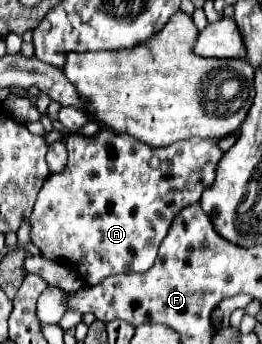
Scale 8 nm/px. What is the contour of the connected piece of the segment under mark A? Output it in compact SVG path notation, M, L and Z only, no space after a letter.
M107 127L93 137L69 135L65 139L69 161L65 171L49 175L43 183L33 213L31 241L51 261L67 261L77 267L79 275L89 285L99 285L109 275L145 273L153 267L159 243L165 239L173 219L189 205L199 203L201 193L215 181L217 163L223 157L219 139L187 139L173 147L149 147L127 135L117 135Z

